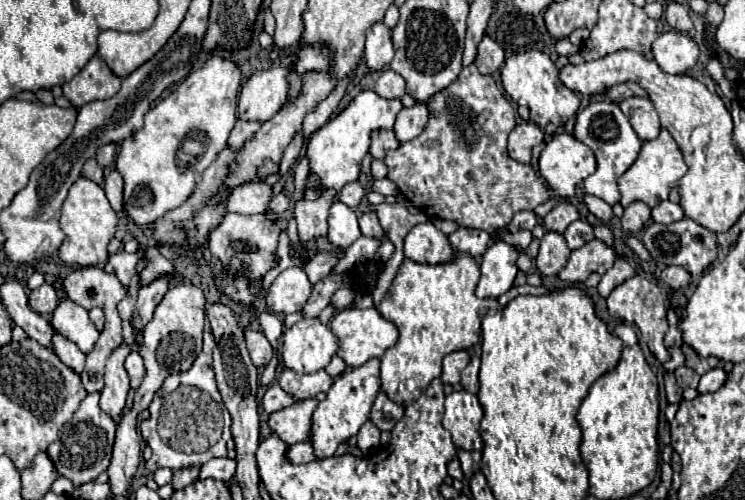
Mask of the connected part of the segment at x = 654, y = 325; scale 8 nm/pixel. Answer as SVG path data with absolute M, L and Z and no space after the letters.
M634 275L628 279L628 282L619 285L610 293L606 298L606 304L608 312L612 317L631 322L638 326L638 330L642 334L642 340L648 344L648 348L652 350L652 354L660 362L666 362L670 358L666 346L664 346L664 334L668 330L666 304L664 304L664 298L662 298L662 294L660 294L660 290L658 290L656 284L648 282L642 276Z

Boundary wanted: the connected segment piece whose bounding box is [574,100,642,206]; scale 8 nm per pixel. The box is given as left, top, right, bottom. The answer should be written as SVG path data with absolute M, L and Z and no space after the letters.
M594 100L582 112L578 112L574 124L574 138L580 138L580 142L594 152L598 162L596 172L584 180L584 192L602 198L604 202L614 206L620 200L616 180L634 164L642 148L642 140L636 136L634 128L630 126L628 118L622 114L620 106L610 100Z

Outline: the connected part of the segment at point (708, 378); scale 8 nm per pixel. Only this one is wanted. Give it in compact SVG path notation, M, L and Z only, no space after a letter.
M714 368L710 372L706 372L702 378L700 378L700 384L698 384L698 392L700 394L706 394L706 392L716 392L722 384L726 382L726 372L722 368Z

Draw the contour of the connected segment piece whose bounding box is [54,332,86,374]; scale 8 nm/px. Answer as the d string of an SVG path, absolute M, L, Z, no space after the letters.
M58 332L54 334L54 350L58 354L58 358L68 366L72 368L76 374L80 374L84 370L84 360L86 356L76 348L76 344L68 342L64 336L60 336Z

